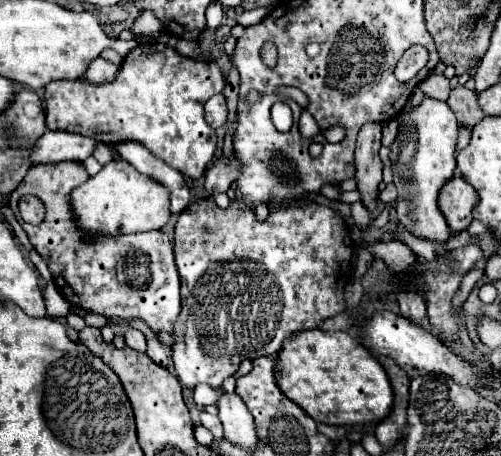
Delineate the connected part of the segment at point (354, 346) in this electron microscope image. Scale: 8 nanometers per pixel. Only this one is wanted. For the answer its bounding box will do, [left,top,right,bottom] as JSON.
[276,332,394,426]

